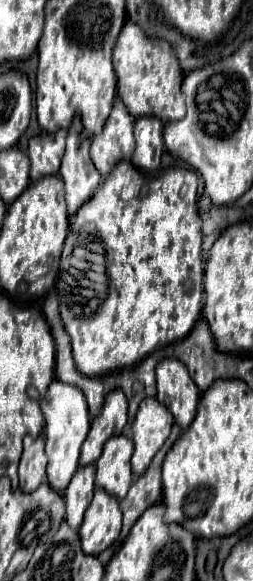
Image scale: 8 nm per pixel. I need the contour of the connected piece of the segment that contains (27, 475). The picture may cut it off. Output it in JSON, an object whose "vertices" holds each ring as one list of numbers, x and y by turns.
{"vertices":[[43,437,25,439,25,449,19,463,19,481,23,493,33,493,45,481,47,455,43,447,45,447]]}

